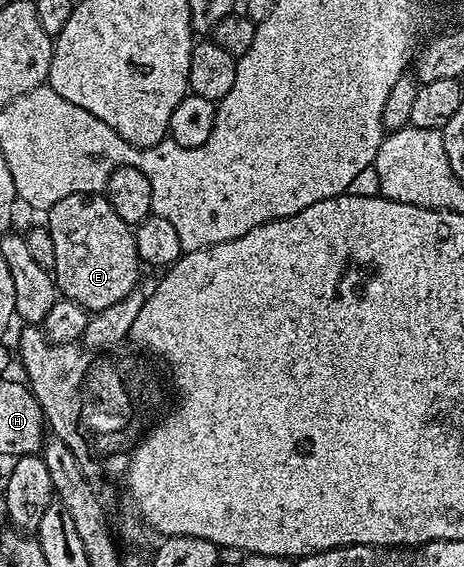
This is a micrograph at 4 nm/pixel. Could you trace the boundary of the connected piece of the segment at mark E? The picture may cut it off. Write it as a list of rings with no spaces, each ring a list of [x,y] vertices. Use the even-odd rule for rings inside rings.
[[[98,193],[70,194],[50,206],[45,217],[47,231],[53,236],[53,248],[57,252],[57,264],[53,271],[55,289],[62,297],[94,312],[101,308],[110,308],[112,304],[117,304],[117,300],[125,300],[125,296],[136,293],[138,286],[135,285],[139,282],[141,263],[135,243],[135,231],[125,220],[121,220],[121,216],[117,216],[117,212],[113,212],[106,197]]]

